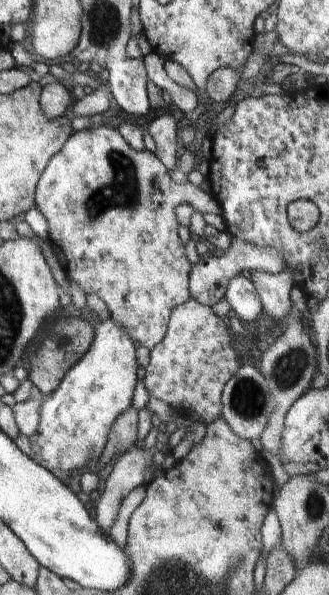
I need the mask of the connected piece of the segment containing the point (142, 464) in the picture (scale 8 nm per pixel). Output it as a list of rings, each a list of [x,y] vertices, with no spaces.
[[[154,436],[124,453],[116,460],[112,472],[105,480],[105,489],[100,499],[95,503],[94,518],[96,525],[104,535],[110,535],[110,530],[116,515],[120,511],[122,499],[134,488],[144,486],[144,471],[152,463],[152,451],[146,446],[153,444]]]

